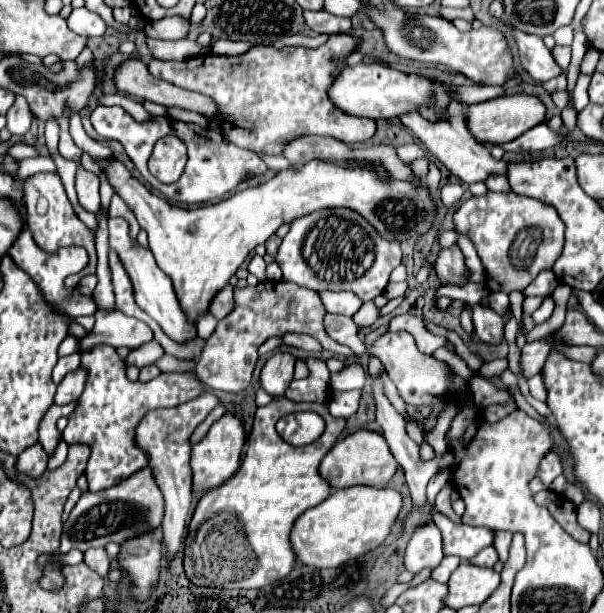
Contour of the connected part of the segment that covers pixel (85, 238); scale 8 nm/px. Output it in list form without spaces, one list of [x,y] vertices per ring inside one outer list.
[[[34,174],[28,180],[24,180],[22,184],[24,192],[26,192],[26,224],[30,224],[34,242],[48,252],[56,252],[62,246],[84,246],[90,254],[90,264],[78,272],[66,278],[66,288],[76,288],[82,276],[94,274],[96,272],[96,248],[94,248],[94,232],[78,220],[76,212],[72,210],[72,204],[66,198],[66,190],[60,182],[58,174]]]

